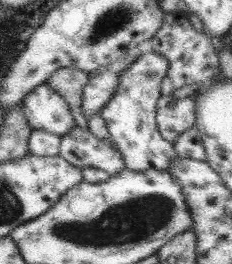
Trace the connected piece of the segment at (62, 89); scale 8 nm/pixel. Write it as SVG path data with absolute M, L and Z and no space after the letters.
M74 67L59 68L45 82L68 102L76 124L80 128L86 128L87 118L82 113L80 106L83 99L84 85L88 83L88 72Z

